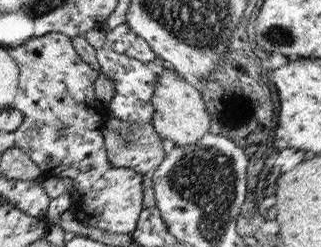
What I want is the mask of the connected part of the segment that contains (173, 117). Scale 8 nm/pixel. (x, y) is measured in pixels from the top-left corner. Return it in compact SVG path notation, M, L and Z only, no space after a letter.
M168 65L162 75L156 77L152 105L154 107L153 123L160 139L170 139L176 145L185 146L198 142L210 131L210 115L206 111L206 102L202 93Z

